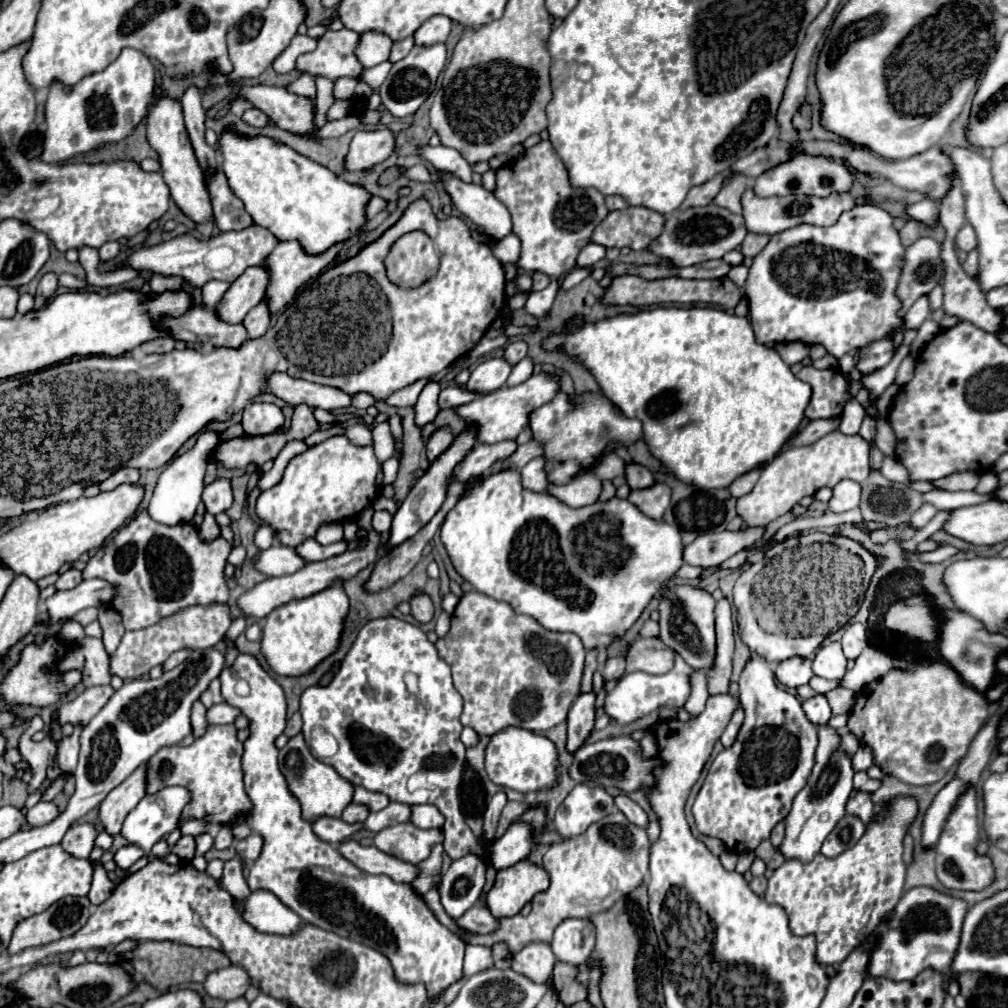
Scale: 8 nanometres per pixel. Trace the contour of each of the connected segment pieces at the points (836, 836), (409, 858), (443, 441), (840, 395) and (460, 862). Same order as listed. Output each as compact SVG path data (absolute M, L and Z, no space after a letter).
M844 815L836 827L832 829L832 833L826 837L824 845L822 845L822 855L826 857L838 857L840 853L844 853L846 849L854 847L860 837L864 835L866 827L860 821L860 817L856 815Z
M400 823L400 827L386 827L378 831L374 837L374 845L396 859L416 865L432 853L434 845L444 841L442 829L418 829L412 823L404 825L406 827L402 827Z
M444 427L440 431L436 431L430 439L428 439L428 445L426 445L426 455L428 455L428 461L432 463L434 459L438 459L448 447L452 445L452 435L450 435L450 429Z
M808 365L802 367L802 371L796 377L812 387L812 401L806 407L808 419L826 419L842 415L842 409L850 395L848 395L848 381L844 379L838 367L822 371Z
M476 855L454 859L450 869L442 875L440 897L446 913L452 919L462 917L482 895L486 883L488 863Z

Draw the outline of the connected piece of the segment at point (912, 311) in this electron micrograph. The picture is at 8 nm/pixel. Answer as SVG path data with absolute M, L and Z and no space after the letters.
M920 297L906 313L904 317L904 327L906 329L918 329L926 319L930 317L930 307L928 307L928 297Z

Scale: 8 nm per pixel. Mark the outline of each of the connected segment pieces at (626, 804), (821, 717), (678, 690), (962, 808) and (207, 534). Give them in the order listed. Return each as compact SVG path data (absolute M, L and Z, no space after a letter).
M624 795L616 797L616 807L628 817L630 823L634 823L634 825L638 825L642 829L648 827L648 815L646 815L646 811L640 805L636 805L630 797L624 797Z
M816 695L816 697L808 699L808 701L802 701L802 709L804 709L806 717L808 717L814 725L824 725L824 723L828 723L828 719L832 717L830 705L828 705L828 701L826 701L824 695Z
M674 653L674 667L666 675L650 675L644 671L626 673L624 677L618 679L616 687L606 693L604 713L610 717L610 721L616 721L618 725L630 725L662 707L680 709L680 707L684 707L684 703L690 695L690 675L692 673L694 673L694 669L678 653Z
M970 785L956 801L954 809L950 811L944 829L940 833L936 845L936 873L944 887L950 889L968 889L980 891L992 883L992 863L986 855L978 855L974 851L978 843L978 823L976 823L976 797L974 785Z
M205 512L203 522L198 530L200 538L206 542L212 541L221 535L215 517L208 512Z

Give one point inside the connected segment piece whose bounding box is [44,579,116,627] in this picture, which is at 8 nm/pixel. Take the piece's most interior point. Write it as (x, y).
(63, 605)

